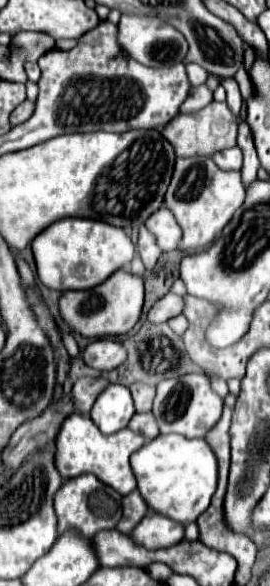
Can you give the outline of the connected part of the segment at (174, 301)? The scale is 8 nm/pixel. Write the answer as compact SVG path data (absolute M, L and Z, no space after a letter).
M166 293L148 313L148 319L154 323L164 323L176 315L180 315L184 309L184 297L176 293Z

